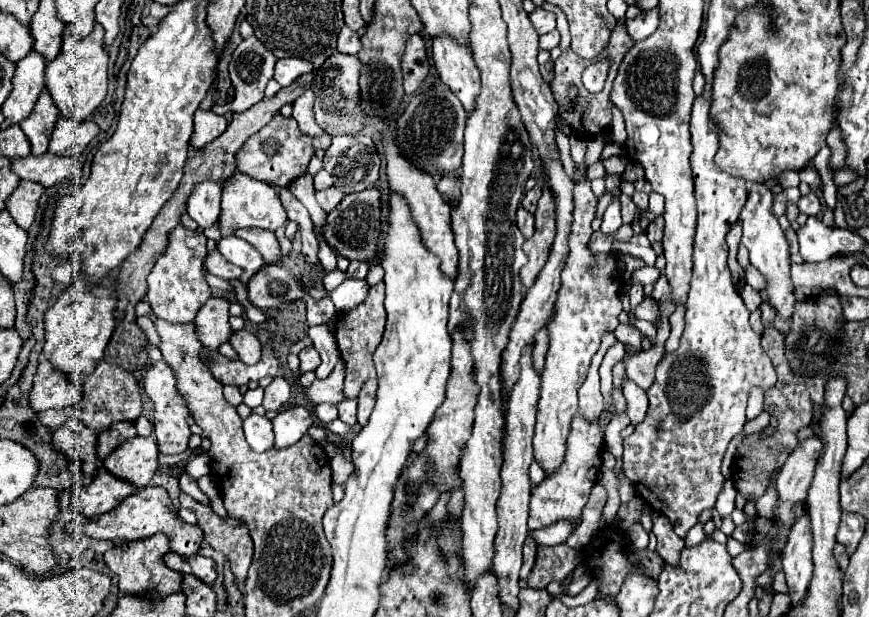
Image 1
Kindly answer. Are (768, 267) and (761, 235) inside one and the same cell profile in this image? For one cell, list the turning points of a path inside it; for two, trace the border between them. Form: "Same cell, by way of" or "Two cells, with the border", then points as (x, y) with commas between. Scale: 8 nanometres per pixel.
Same cell, by way of (770, 265)

